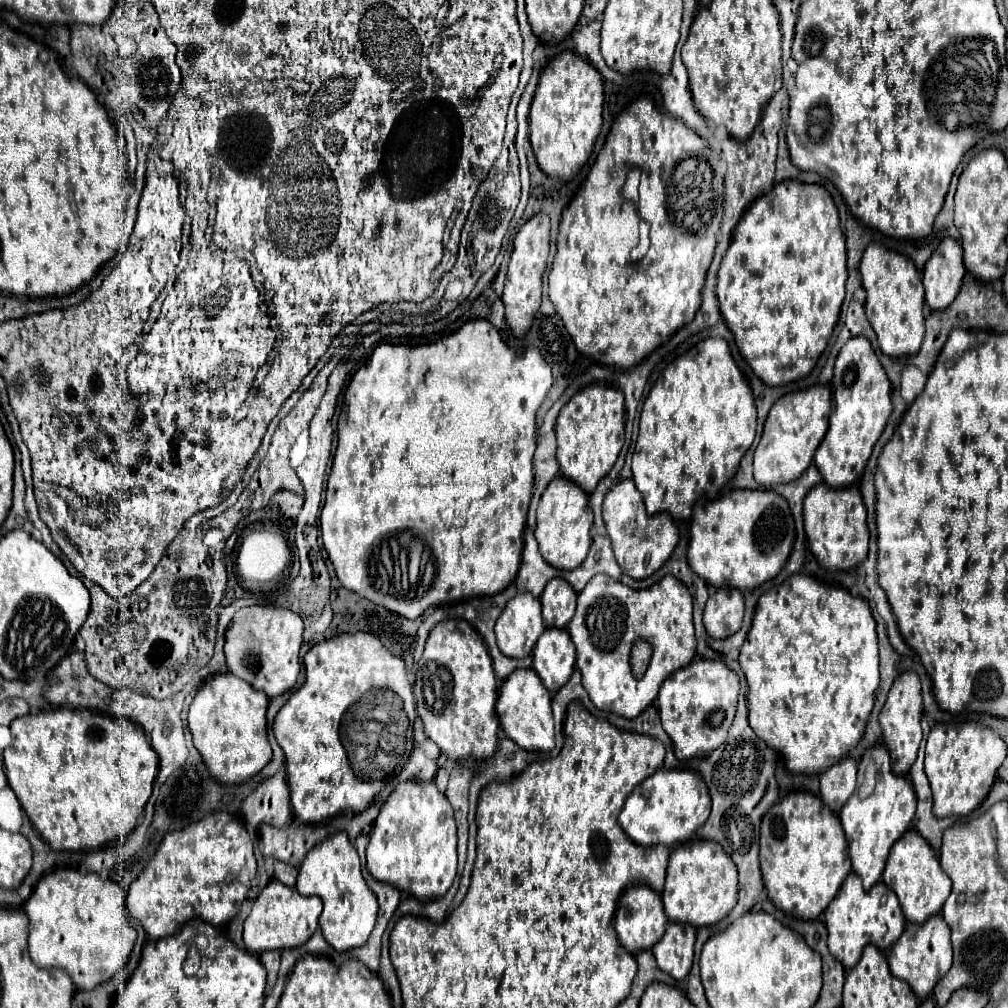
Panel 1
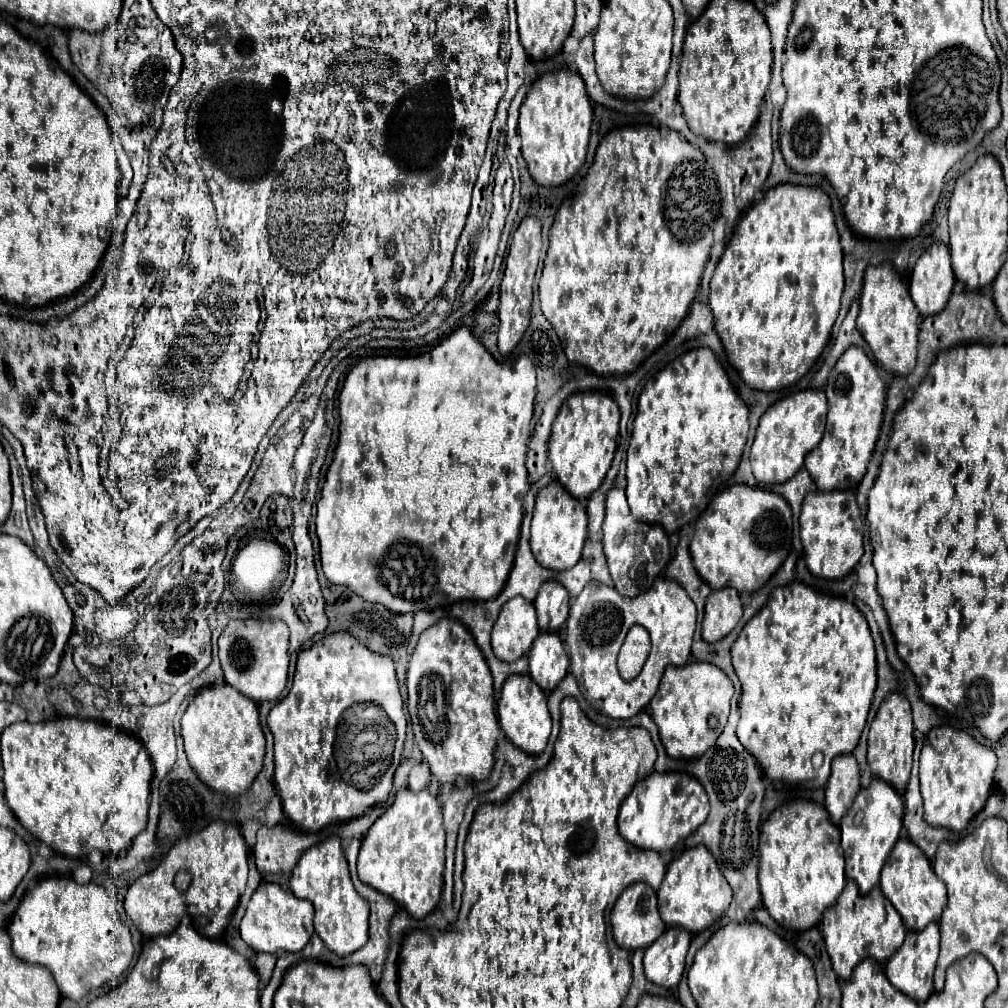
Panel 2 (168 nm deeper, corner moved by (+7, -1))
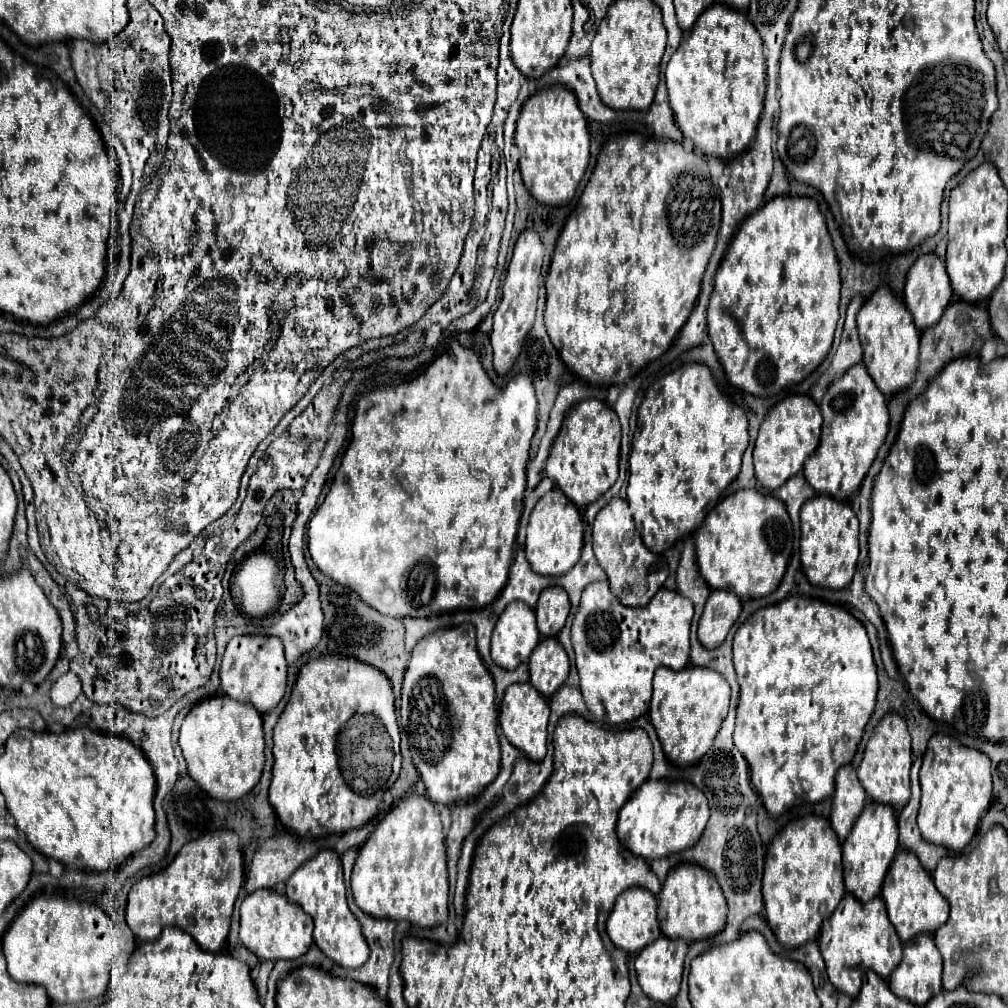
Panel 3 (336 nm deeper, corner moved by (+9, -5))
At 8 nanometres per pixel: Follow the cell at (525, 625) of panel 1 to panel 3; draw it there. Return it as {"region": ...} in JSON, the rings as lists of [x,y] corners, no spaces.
{"region":[[[512,602],[500,614],[492,634],[492,660],[506,670],[528,662],[530,652],[540,642],[534,610],[524,602]]]}

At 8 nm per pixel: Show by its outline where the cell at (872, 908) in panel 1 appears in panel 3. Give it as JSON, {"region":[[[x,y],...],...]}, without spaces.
{"region":[[[846,894],[834,914],[824,920],[818,944],[830,982],[836,986],[836,990],[852,998],[860,992],[862,976],[868,968],[876,970],[882,978],[888,978],[892,968],[896,968],[896,964],[902,960],[902,940],[896,934],[896,928],[892,928],[880,896],[870,902],[860,902],[852,894]]]}

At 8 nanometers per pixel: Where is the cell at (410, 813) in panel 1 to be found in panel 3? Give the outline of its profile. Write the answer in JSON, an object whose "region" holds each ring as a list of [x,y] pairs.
{"region":[[[410,794],[376,824],[376,830],[360,846],[352,870],[352,894],[356,904],[376,918],[406,920],[414,926],[434,928],[448,916],[446,846],[440,814],[434,804]]]}

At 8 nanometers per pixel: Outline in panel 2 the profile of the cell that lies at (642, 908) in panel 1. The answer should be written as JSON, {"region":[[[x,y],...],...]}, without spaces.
{"region":[[[638,882],[638,884],[632,884],[630,888],[626,888],[622,892],[622,896],[616,900],[614,908],[612,908],[612,932],[614,932],[614,940],[620,948],[626,948],[626,950],[636,950],[636,948],[648,948],[664,930],[666,930],[666,924],[662,922],[660,914],[658,914],[658,906],[656,906],[656,892]]]}

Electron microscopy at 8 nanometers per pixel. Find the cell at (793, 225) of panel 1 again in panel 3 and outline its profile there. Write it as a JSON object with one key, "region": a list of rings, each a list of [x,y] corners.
{"region":[[[776,196],[770,202],[766,202],[760,210],[756,210],[752,216],[748,216],[748,220],[744,220],[736,238],[732,240],[724,260],[720,262],[720,268],[716,270],[714,292],[712,292],[710,304],[708,304],[708,334],[710,334],[710,340],[714,344],[718,358],[726,370],[728,380],[734,386],[738,386],[754,396],[774,396],[782,388],[802,382],[810,372],[814,372],[820,366],[820,362],[826,358],[826,354],[832,346],[834,330],[836,330],[836,322],[838,322],[838,302],[840,302],[840,264],[838,264],[836,252],[834,252],[832,238],[828,234],[824,216],[820,214],[818,202],[814,198],[806,198],[806,196]]]}

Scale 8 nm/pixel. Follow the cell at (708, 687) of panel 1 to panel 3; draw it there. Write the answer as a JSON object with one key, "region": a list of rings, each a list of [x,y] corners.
{"region":[[[686,666],[682,670],[658,668],[654,674],[654,696],[650,704],[650,722],[654,724],[666,758],[684,768],[696,764],[714,742],[724,716],[728,714],[730,686],[728,682],[710,668]]]}

